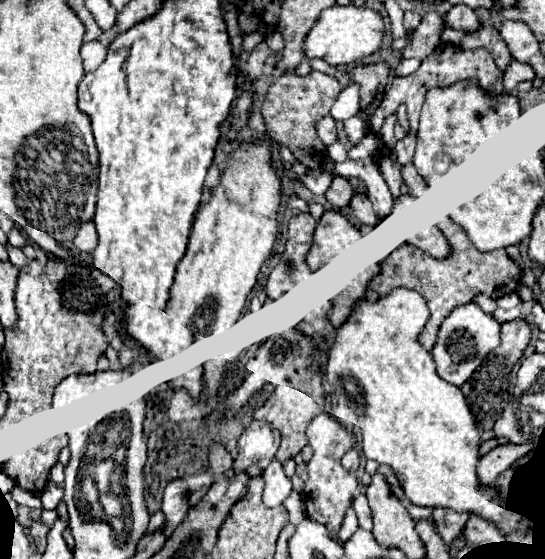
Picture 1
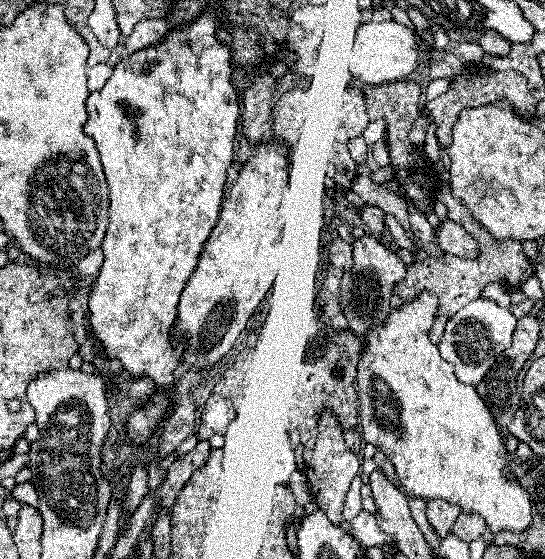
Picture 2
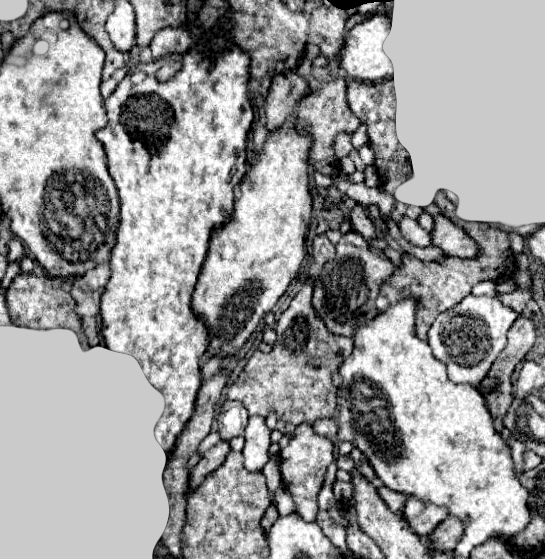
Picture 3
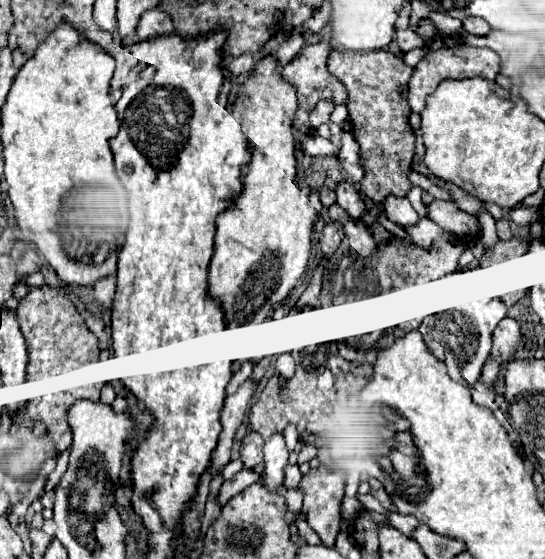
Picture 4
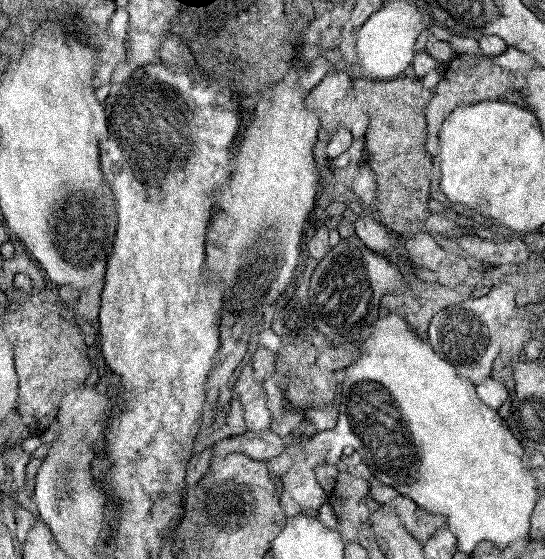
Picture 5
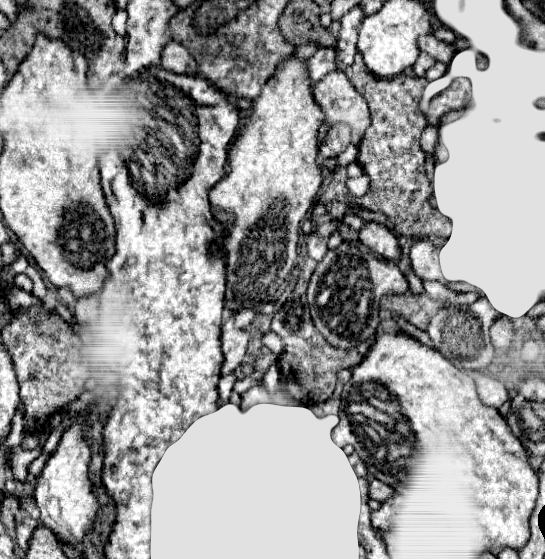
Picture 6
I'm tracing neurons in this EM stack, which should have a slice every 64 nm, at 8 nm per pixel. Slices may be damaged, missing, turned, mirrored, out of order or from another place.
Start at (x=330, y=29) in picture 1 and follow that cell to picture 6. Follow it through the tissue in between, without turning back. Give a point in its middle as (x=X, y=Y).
(x=388, y=40)

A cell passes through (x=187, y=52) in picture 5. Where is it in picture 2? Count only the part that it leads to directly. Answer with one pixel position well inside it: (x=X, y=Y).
(x=148, y=33)

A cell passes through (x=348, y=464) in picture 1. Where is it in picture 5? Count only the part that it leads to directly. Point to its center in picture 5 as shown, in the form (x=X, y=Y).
(x=323, y=419)

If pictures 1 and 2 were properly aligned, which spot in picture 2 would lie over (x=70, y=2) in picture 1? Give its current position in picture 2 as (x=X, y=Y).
(x=76, y=22)

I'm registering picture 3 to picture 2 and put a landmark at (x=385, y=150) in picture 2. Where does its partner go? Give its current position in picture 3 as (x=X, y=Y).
(x=372, y=147)

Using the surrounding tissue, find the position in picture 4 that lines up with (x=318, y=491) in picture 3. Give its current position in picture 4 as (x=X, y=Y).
(x=336, y=519)

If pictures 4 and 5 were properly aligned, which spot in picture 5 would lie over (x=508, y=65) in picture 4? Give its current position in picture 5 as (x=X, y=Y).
(x=523, y=83)

